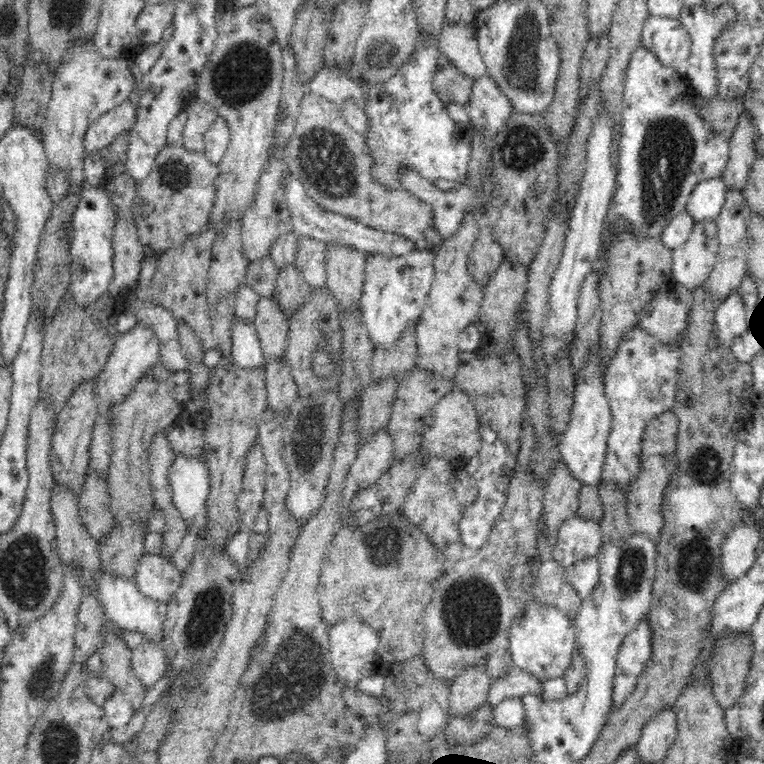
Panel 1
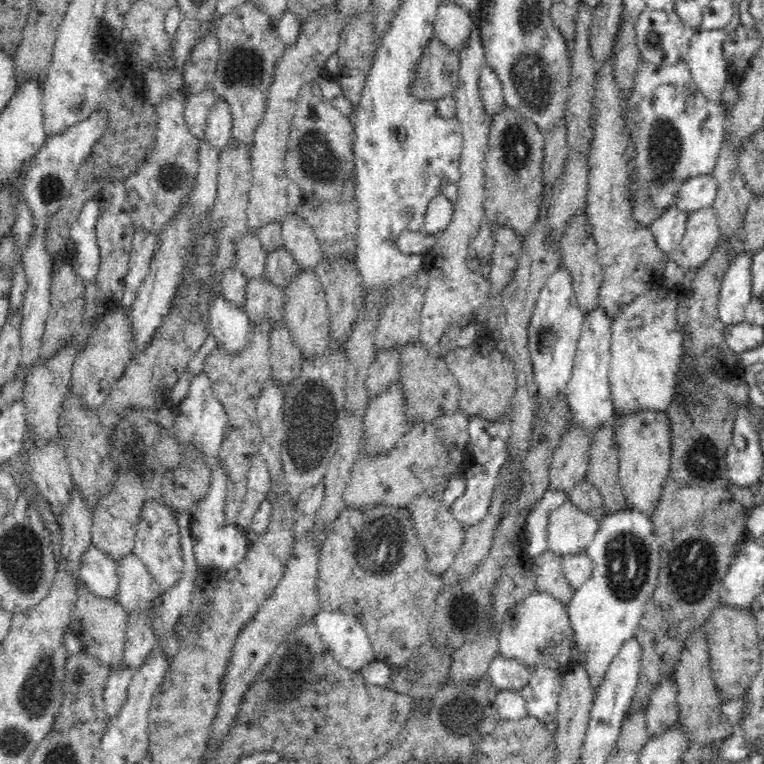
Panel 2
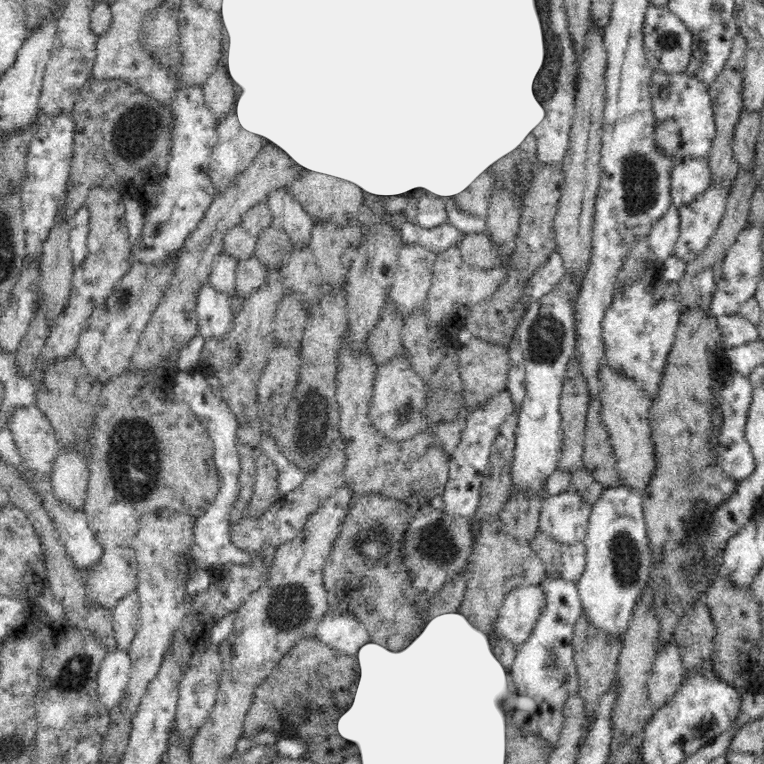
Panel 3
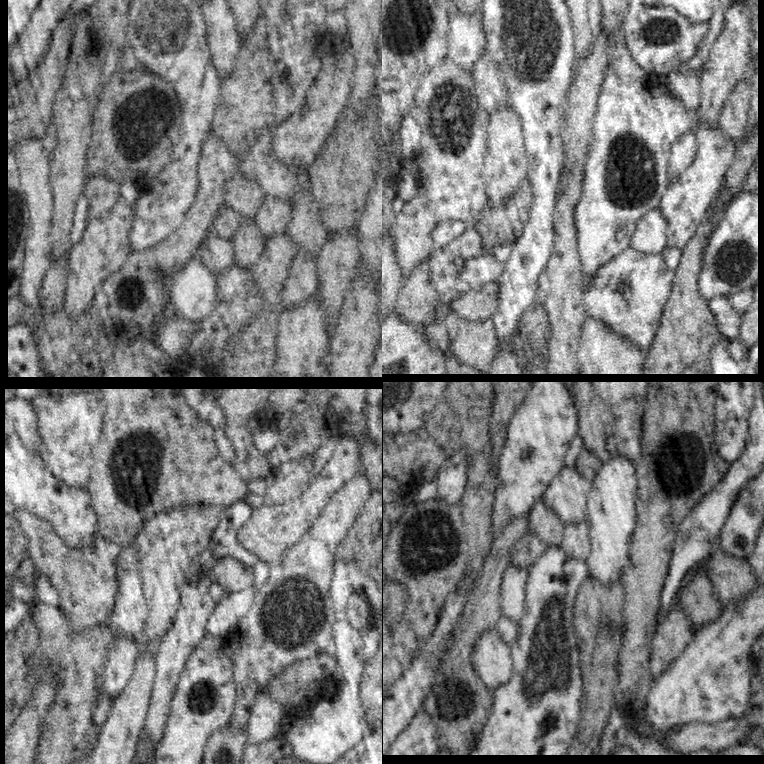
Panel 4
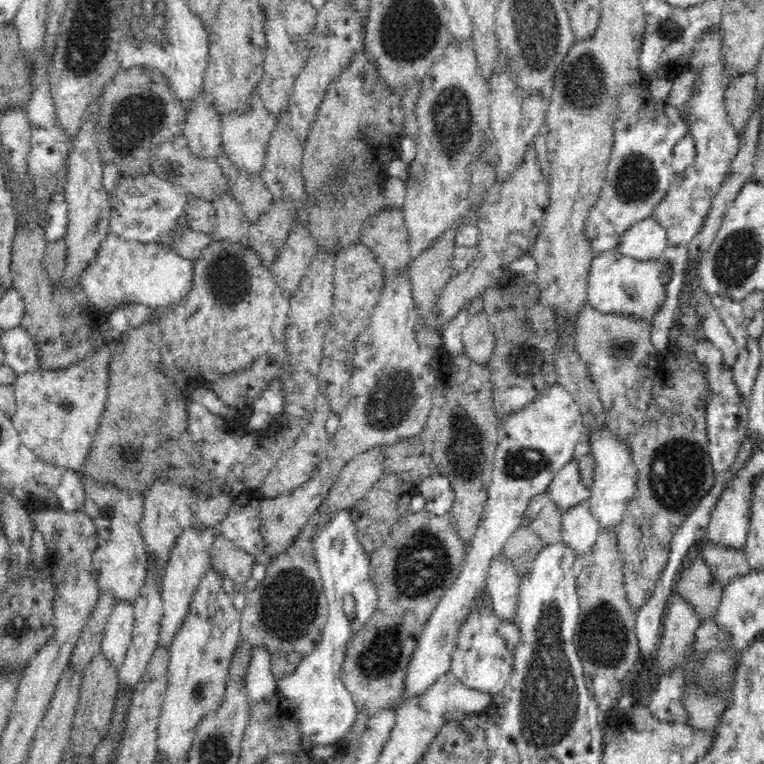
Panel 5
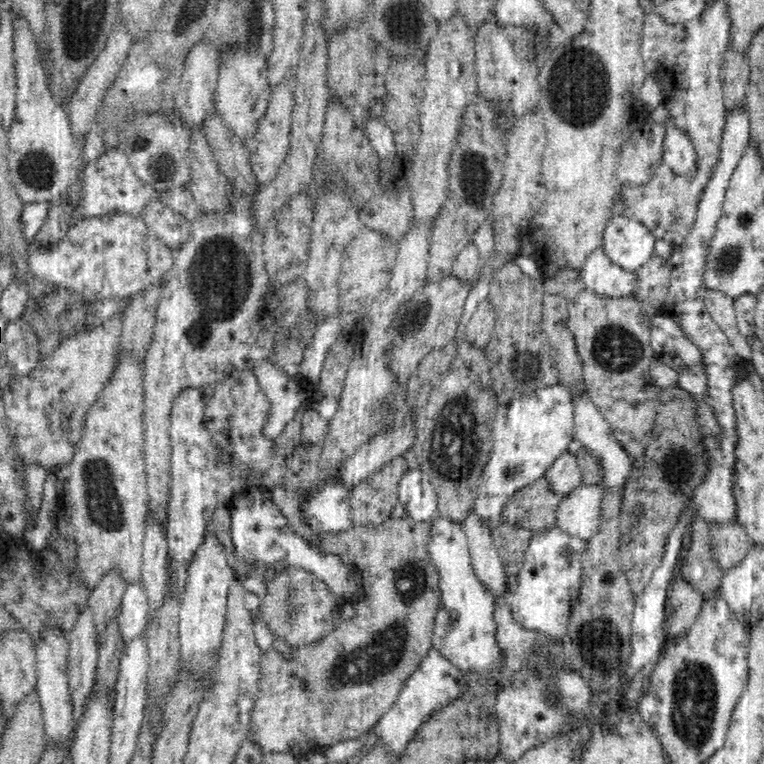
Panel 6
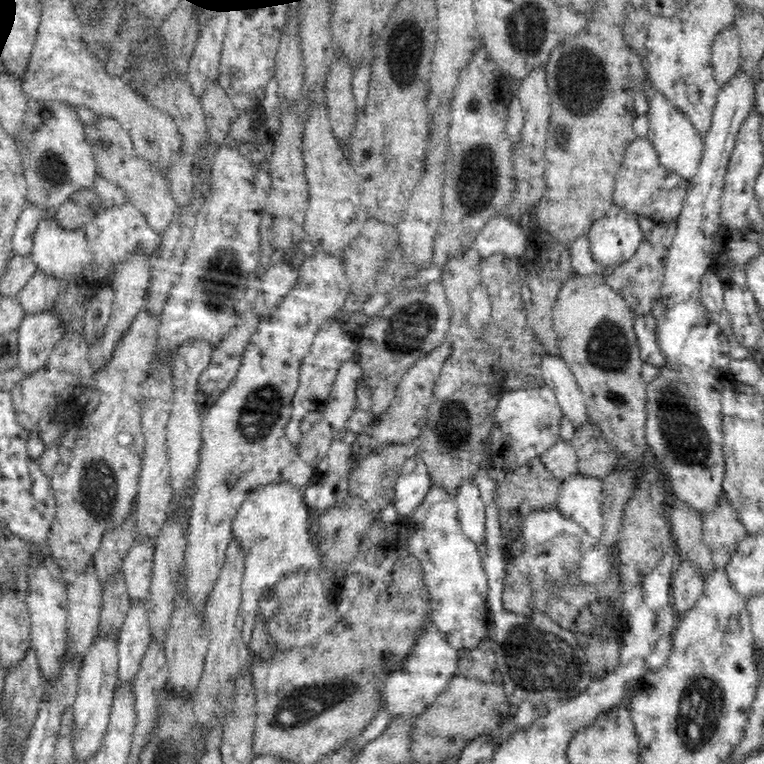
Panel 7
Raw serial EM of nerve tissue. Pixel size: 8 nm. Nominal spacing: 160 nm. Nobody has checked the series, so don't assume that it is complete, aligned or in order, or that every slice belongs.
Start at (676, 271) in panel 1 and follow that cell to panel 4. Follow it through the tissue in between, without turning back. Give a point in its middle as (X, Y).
(685, 206)

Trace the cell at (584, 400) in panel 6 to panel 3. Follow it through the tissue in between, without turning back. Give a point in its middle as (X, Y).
(619, 550)

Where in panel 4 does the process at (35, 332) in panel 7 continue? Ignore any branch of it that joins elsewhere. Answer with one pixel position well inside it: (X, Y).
(15, 347)

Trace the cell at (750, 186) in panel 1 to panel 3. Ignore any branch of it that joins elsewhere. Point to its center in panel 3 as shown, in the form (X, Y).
(748, 128)

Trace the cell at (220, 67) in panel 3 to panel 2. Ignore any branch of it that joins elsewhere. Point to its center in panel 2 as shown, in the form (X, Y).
(219, 130)

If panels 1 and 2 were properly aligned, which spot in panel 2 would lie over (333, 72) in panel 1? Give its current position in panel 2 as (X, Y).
(333, 72)

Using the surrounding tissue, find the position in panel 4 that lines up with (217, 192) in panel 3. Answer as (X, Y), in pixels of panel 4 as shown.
(224, 186)

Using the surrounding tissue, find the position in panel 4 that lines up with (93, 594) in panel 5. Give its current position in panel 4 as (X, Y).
(98, 600)

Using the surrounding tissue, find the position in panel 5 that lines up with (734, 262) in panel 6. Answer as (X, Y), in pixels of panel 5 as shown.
(739, 251)

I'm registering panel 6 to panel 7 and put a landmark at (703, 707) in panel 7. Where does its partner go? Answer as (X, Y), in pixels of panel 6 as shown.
(698, 710)

